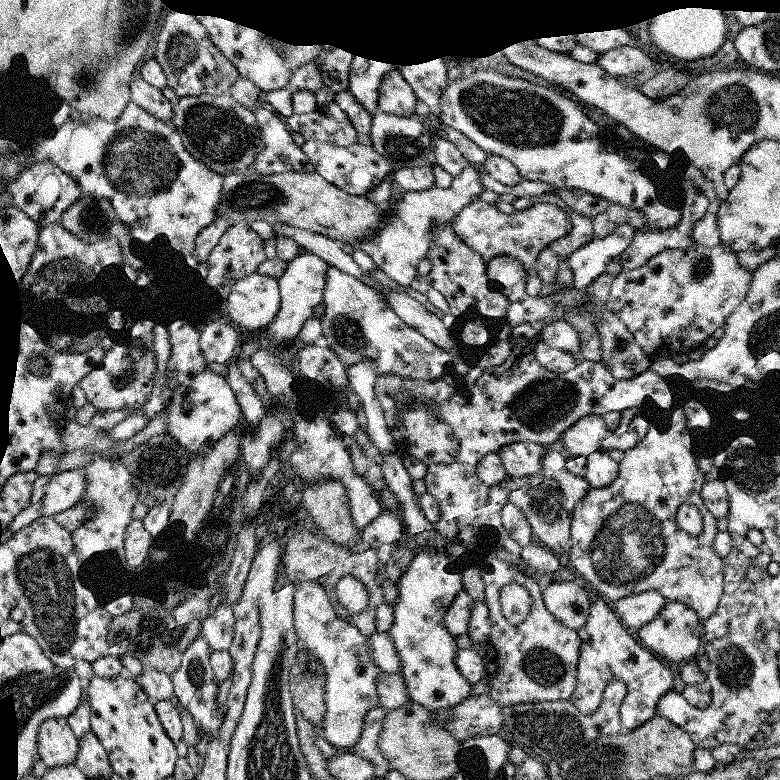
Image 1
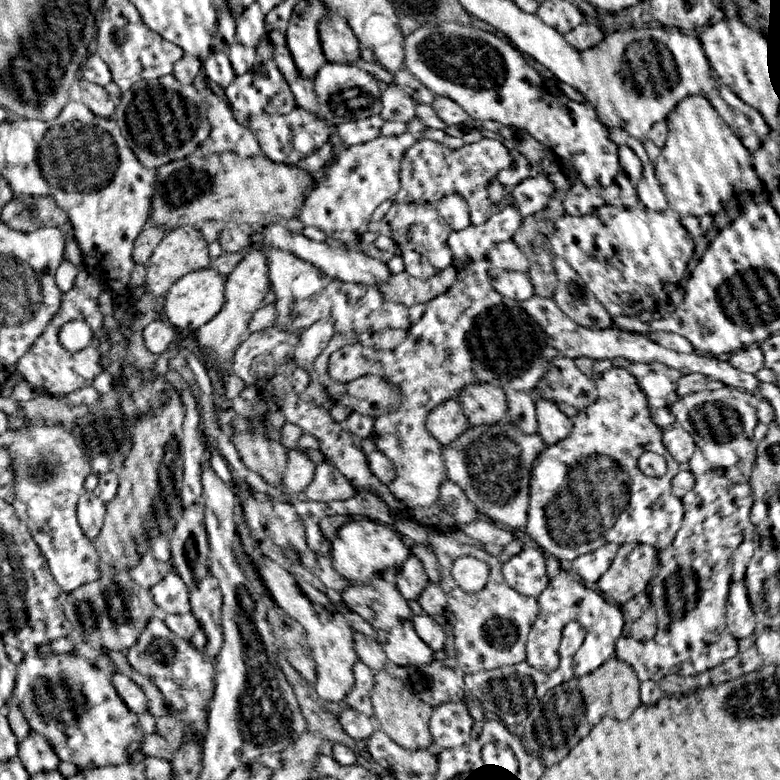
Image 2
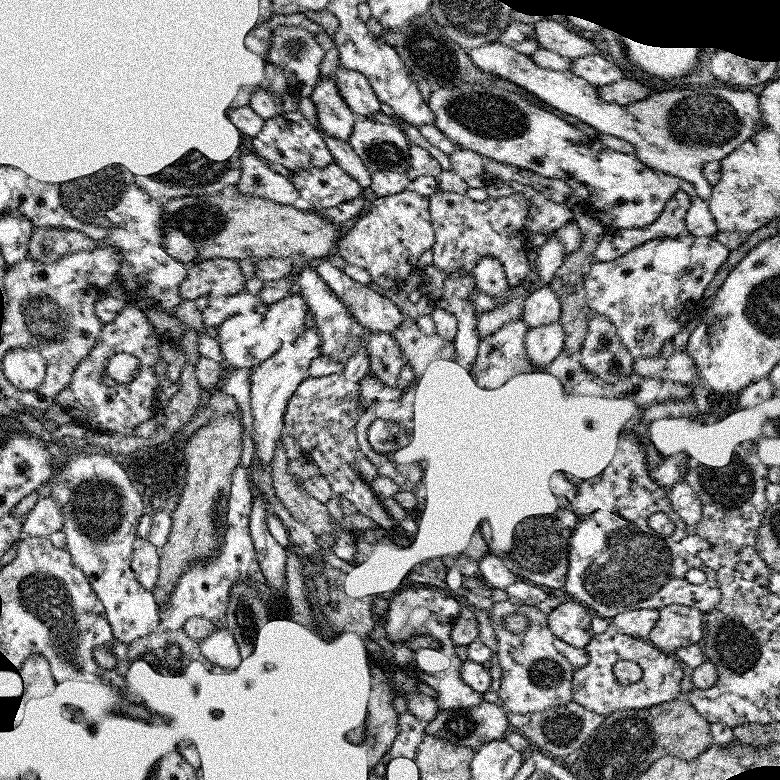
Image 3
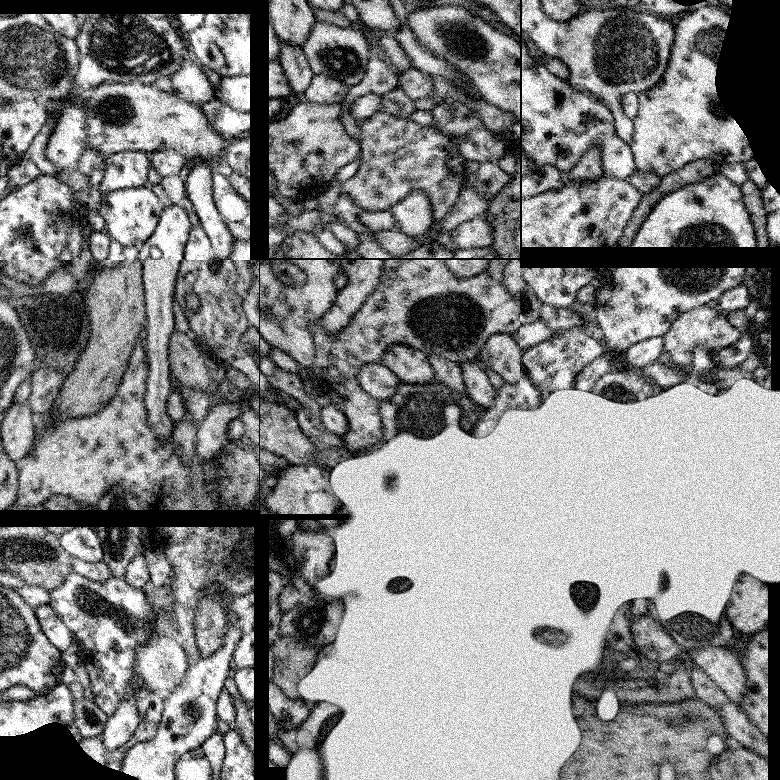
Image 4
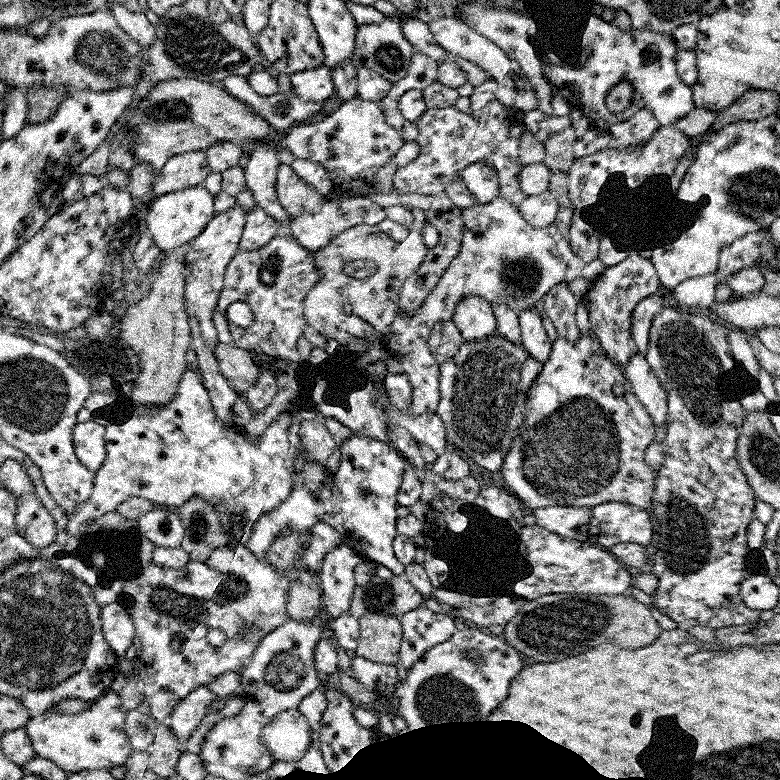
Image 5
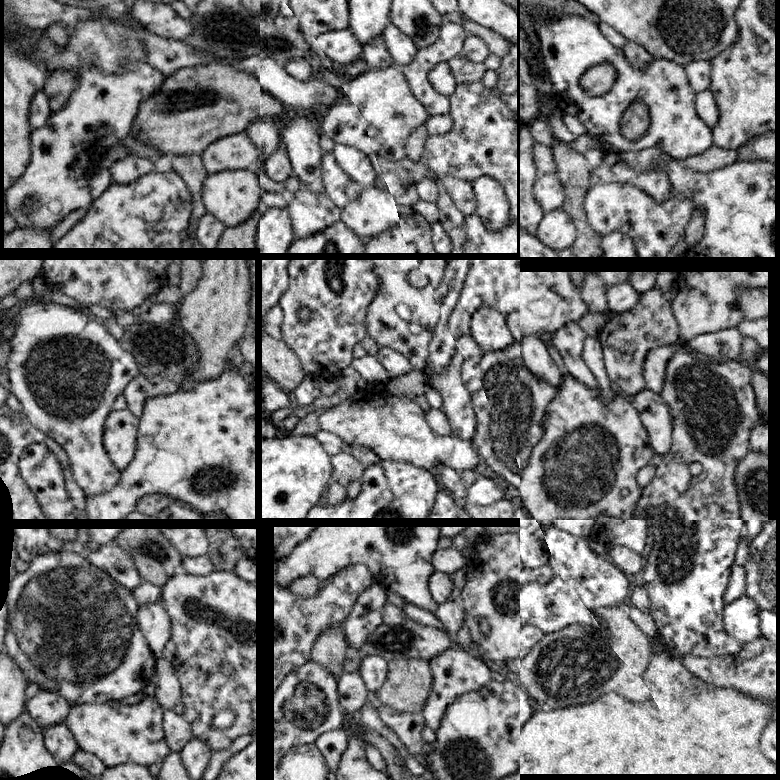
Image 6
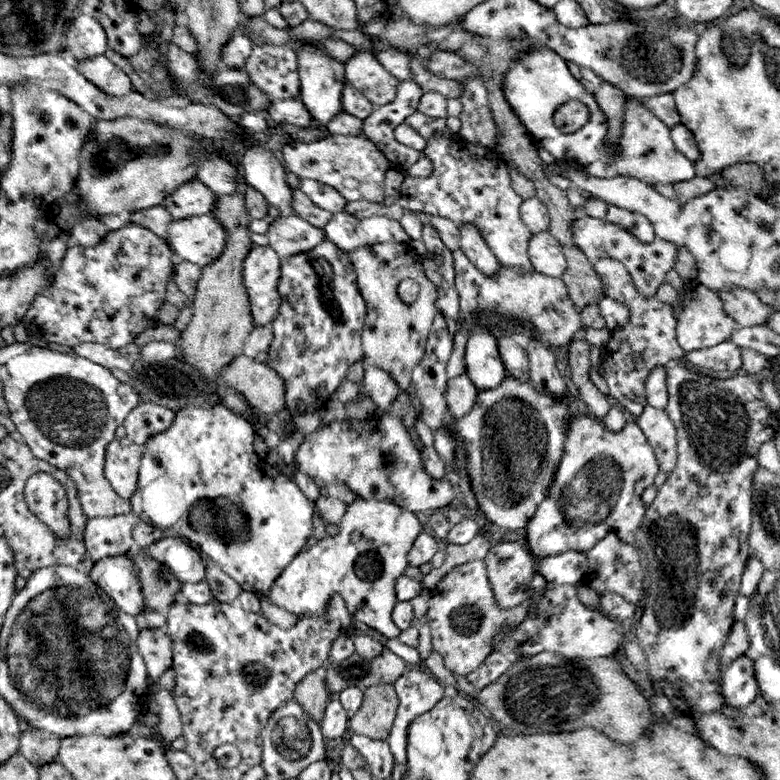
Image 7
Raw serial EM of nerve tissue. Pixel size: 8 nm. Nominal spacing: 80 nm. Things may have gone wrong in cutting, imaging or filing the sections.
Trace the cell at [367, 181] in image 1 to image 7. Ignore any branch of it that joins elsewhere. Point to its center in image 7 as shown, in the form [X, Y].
[293, 112]

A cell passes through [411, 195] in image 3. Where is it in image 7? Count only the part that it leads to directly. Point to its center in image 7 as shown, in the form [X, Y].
[352, 165]

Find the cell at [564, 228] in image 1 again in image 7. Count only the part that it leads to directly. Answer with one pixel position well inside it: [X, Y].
[471, 187]

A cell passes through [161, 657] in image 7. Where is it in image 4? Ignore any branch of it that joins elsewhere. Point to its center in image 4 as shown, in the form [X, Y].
[58, 633]

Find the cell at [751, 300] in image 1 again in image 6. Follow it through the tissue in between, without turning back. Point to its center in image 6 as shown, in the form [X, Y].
[759, 218]

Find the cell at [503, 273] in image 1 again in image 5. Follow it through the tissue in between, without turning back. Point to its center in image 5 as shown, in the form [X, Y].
[481, 177]

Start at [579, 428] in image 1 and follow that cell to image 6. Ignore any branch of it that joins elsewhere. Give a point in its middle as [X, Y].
[570, 341]

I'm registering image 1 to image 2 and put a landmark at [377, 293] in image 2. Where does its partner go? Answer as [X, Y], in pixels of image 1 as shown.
[426, 341]

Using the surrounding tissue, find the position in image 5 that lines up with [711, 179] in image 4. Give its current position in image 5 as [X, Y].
[767, 114]

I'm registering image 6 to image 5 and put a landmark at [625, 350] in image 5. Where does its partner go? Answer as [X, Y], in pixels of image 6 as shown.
[639, 384]

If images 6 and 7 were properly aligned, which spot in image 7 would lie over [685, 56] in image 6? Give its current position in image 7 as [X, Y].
[654, 90]

